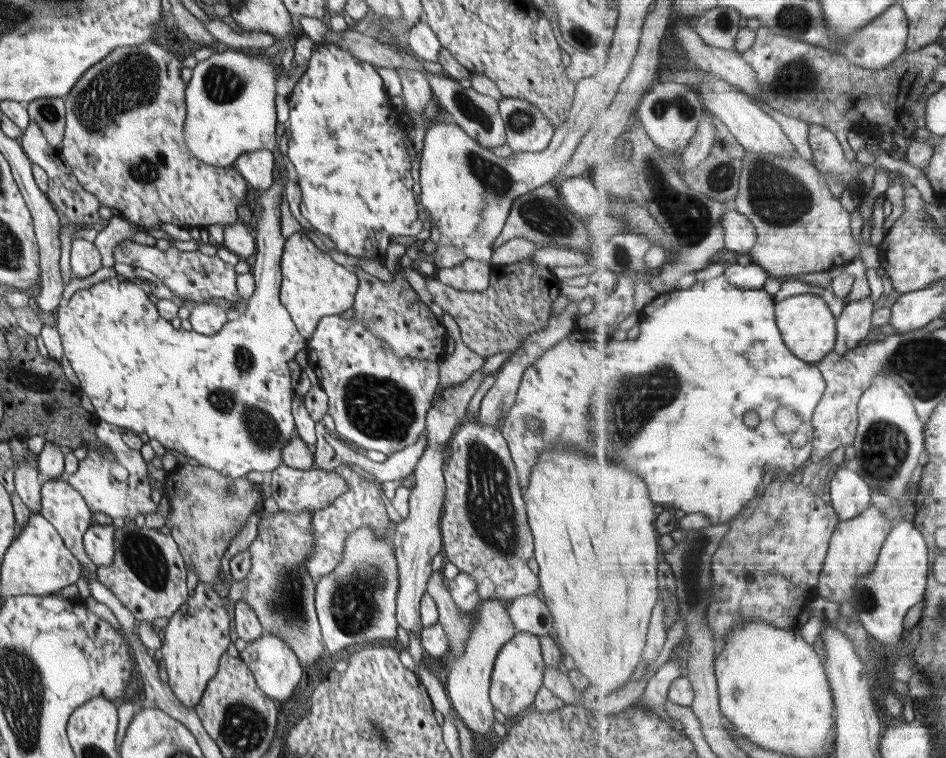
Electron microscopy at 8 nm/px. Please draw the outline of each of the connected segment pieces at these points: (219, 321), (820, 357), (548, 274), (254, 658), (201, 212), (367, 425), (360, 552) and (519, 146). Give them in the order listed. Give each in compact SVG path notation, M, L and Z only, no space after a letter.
M200 303L190 308L191 315L188 320L192 324L192 331L206 334L206 337L220 333L224 324L230 320L227 309L222 308L222 305Z
M818 294L793 295L778 301L778 321L790 349L800 358L812 364L820 364L831 353L837 351L840 340L839 319L826 298Z
M532 256L512 265L493 265L492 272L489 288L485 292L463 292L448 285L444 286L444 283L438 282L434 276L426 277L428 292L460 326L464 345L485 360L496 354L514 352L530 334L545 329L551 316L552 302L561 294L560 285L564 281L564 275L537 264Z
M268 631L264 632L260 638L247 643L246 647L239 652L239 657L250 667L262 692L271 699L288 700L292 694L296 694L298 686L302 686L308 674L308 670L300 664L288 643Z
M156 39L151 42L145 42L138 46L122 46L111 50L106 58L95 64L87 70L74 85L70 94L64 97L66 101L66 127L61 142L61 148L58 149L59 154L70 165L72 174L78 179L78 182L84 187L84 190L90 191L102 204L102 206L110 207L115 213L119 213L124 219L134 222L142 228L159 228L161 224L174 224L185 228L207 228L212 224L234 224L236 223L238 214L237 206L246 202L246 194L248 194L247 180L234 168L218 167L202 163L198 160L185 144L185 136L183 135L184 121L186 121L186 104L185 92L187 83L180 77L182 72L182 63L176 59L176 56L160 46Z
M340 315L326 316L318 322L314 335L306 340L308 364L328 395L327 414L333 418L337 434L349 440L364 452L376 450L386 456L416 444L426 430L426 415L438 392L440 383L439 361L428 362L416 358L396 358L380 338L372 336L364 323L356 320L342 321Z
M359 526L345 540L345 553L338 568L323 576L315 585L315 611L319 618L326 654L338 654L352 644L373 645L380 640L394 640L397 637L396 598L399 589L397 558L385 541L377 536L373 528Z
M524 98L499 101L507 136L507 144L515 152L542 152L549 147L555 128L539 108Z

